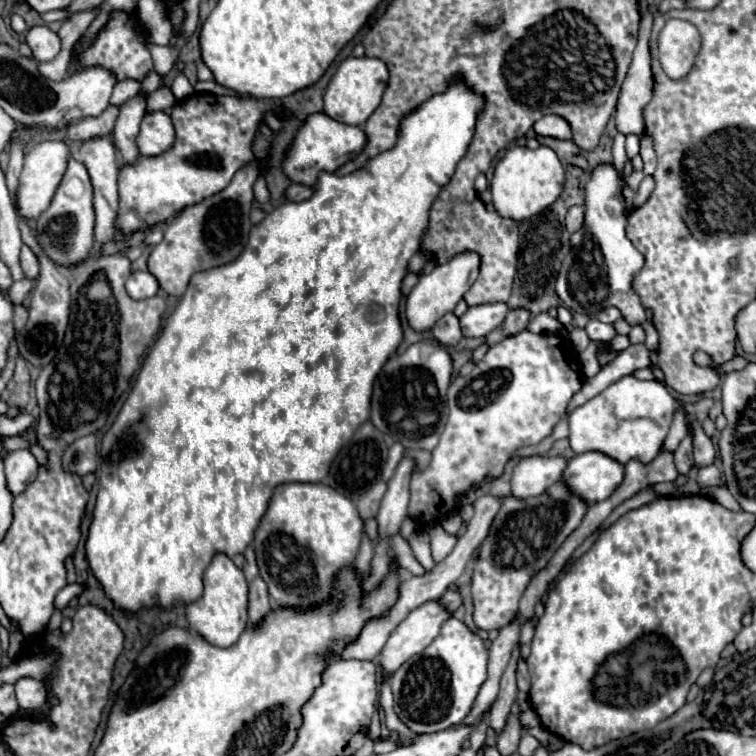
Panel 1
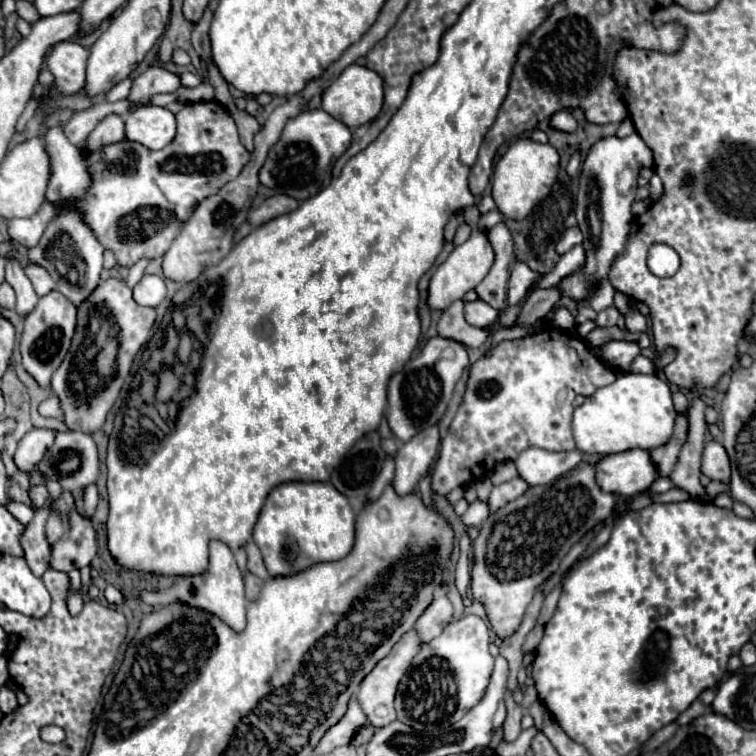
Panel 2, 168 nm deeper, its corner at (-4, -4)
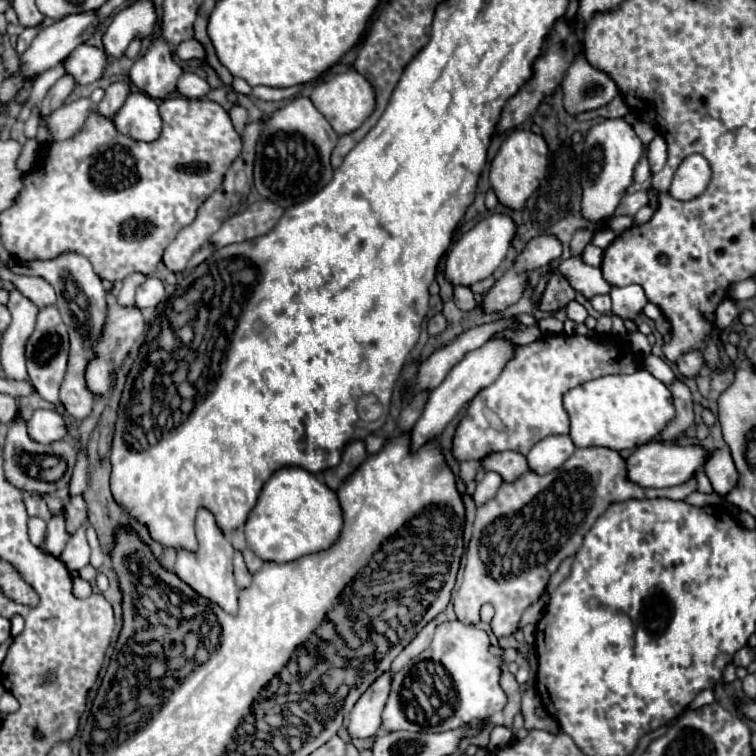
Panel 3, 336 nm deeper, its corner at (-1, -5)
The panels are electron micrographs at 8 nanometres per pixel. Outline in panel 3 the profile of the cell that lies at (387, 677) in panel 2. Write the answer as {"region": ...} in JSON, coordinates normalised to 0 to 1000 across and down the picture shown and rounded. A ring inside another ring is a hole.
{"region":[[[508,888],[471,927],[468,938],[463,940],[460,970],[463,975],[495,975],[505,959],[505,938],[516,919],[519,906],[519,888]]]}

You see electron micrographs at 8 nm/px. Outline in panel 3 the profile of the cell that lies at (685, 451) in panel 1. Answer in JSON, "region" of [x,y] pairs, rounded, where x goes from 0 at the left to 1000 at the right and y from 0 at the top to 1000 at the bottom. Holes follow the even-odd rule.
{"region":[[[913,464],[913,467],[905,467],[894,483],[897,483],[897,491],[902,493],[905,501],[918,501],[926,493],[931,478],[923,464]]]}

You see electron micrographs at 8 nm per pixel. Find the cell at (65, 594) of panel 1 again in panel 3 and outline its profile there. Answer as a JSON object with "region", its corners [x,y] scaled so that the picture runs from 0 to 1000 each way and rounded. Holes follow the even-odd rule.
{"region":[[[265,673],[259,684],[259,713],[262,713],[262,729],[249,731],[249,729],[235,729],[233,739],[233,761],[254,776],[262,787],[278,792],[280,798],[288,798],[299,811],[312,813],[315,811],[315,779],[310,771],[310,758],[307,758],[307,734],[310,726],[304,716],[294,708],[294,702],[286,697],[283,681],[275,673]]]}

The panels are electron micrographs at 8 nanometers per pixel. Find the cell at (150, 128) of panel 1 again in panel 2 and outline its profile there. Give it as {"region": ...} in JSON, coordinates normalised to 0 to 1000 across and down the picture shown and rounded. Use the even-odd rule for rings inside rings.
{"region":[[[181,140],[165,156],[165,180],[200,198],[213,198],[231,180],[231,153],[213,140]]]}

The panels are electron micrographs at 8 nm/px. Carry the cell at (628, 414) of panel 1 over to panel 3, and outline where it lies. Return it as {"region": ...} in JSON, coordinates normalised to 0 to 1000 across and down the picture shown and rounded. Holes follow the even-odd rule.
{"region":[[[854,488],[836,496],[802,496],[754,515],[746,525],[754,552],[754,581],[762,591],[804,591],[812,597],[839,594],[868,581],[892,554],[892,536],[884,512]]]}

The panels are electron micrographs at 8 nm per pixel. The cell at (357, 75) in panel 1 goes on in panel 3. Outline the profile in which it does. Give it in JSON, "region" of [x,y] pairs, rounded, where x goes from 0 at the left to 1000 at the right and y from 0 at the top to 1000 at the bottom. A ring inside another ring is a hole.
{"region":[[[455,94],[444,102],[439,102],[437,107],[429,107],[423,112],[418,112],[413,118],[413,126],[410,131],[415,134],[415,142],[437,160],[439,171],[447,176],[447,179],[455,179],[455,176],[463,176],[468,171],[474,171],[484,155],[489,155],[489,149],[495,147],[495,118],[492,112],[487,110],[487,104],[481,99],[476,99],[474,94]]]}

